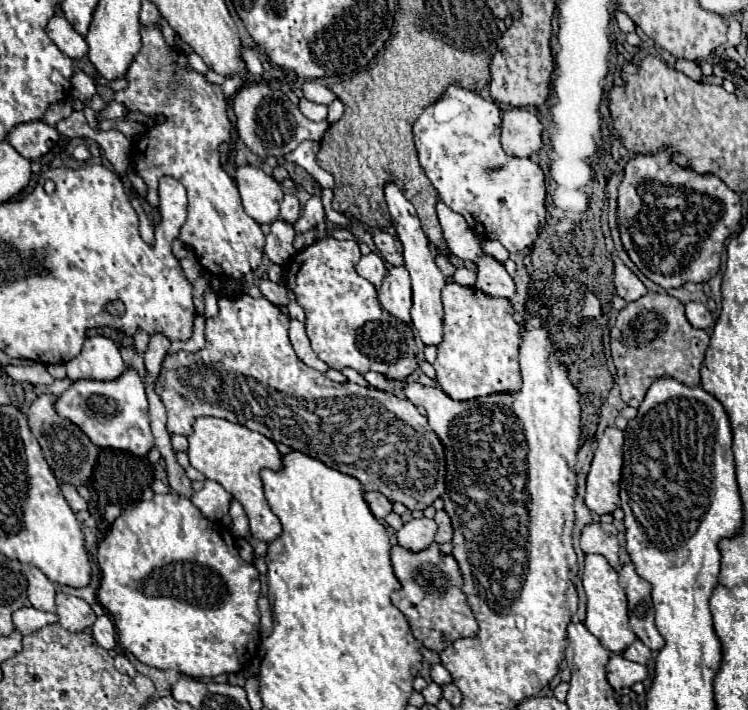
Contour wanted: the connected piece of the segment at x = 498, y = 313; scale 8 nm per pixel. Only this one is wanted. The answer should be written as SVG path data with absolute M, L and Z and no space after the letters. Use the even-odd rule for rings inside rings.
M448 282L442 290L444 302L444 340L438 346L438 358L434 362L436 382L440 388L454 396L454 400L470 400L478 396L488 396L494 392L518 392L522 378L518 368L518 348L520 348L520 324L512 316L510 300L490 298L476 288L464 288L456 282Z

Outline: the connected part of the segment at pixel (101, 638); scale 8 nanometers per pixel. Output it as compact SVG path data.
M102 614L102 616L94 622L94 626L92 626L92 636L94 636L94 640L96 640L102 648L106 648L106 650L116 648L116 628L114 628L112 620L110 620L106 614Z

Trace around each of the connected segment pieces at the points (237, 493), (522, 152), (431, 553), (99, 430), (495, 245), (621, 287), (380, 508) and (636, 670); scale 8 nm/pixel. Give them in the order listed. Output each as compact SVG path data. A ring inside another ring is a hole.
M198 418L194 424L194 434L188 438L188 442L190 464L206 478L220 482L226 488L226 492L230 492L232 498L236 498L242 504L250 520L254 538L266 544L276 540L282 534L282 526L278 524L278 516L274 516L268 508L260 478L260 472L264 468L282 470L282 454L278 452L276 444L266 436L248 430L246 426L232 424L222 418Z
M512 108L502 114L502 148L520 158L528 158L542 148L542 122L526 108Z
M430 544L430 548L422 552L406 552L404 548L394 546L392 568L402 582L402 590L392 594L392 602L406 614L414 638L428 650L440 652L450 640L456 640L458 636L474 636L474 632L478 632L466 596L462 596L462 574L458 572L458 564L450 554L440 556L438 544ZM442 636L446 636L446 640L442 640Z
M126 368L126 372L118 380L110 380L110 382L100 382L100 380L72 382L72 386L66 392L62 392L54 402L54 410L58 412L58 416L76 424L98 448L116 448L130 452L134 456L148 456L148 452L154 446L154 436L148 424L148 398L142 388L142 378L132 368Z
M482 240L482 248L484 248L486 254L494 256L498 262L506 262L508 260L508 250L496 240Z
M616 264L614 286L616 286L618 296L622 296L626 302L634 302L648 292L646 286L640 282L640 278L624 264Z
M364 492L364 500L366 500L370 512L372 512L378 520L382 520L386 514L392 512L392 502L390 502L386 496L382 496L380 492Z
M612 656L606 666L606 674L612 688L620 690L620 688L632 688L636 682L644 682L648 676L648 668L630 662L624 656Z

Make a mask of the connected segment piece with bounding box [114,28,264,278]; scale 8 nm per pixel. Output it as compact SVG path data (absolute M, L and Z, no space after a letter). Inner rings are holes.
M142 28L140 32L142 32L142 48L126 72L126 80L130 86L122 92L116 92L114 100L126 104L128 110L132 110L132 112L138 110L138 112L160 114L160 118L158 118L160 122L156 122L134 144L134 162L132 164L138 170L138 174L142 176L142 180L146 182L146 188L148 188L146 198L152 206L158 206L158 196L156 196L158 180L162 176L172 176L172 178L180 180L188 192L188 218L186 218L178 238L194 250L198 262L206 270L210 270L210 274L242 278L244 274L248 274L260 266L262 254L264 254L264 234L260 230L260 224L256 220L252 220L250 216L246 216L246 212L240 204L236 182L220 166L218 146L220 146L220 142L230 142L230 128L232 128L228 114L226 114L226 100L222 96L222 90L220 90L220 86L210 84L202 74L188 72L184 68L186 56L176 54L176 50L164 42L162 32L158 28Z

